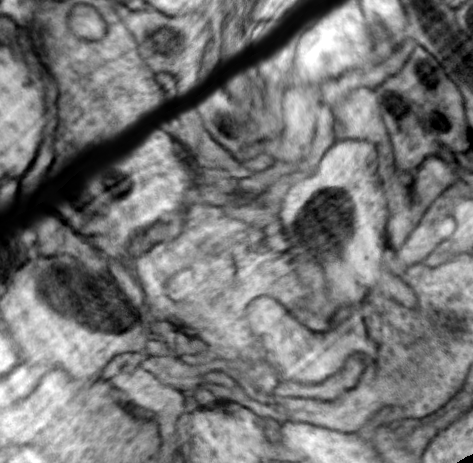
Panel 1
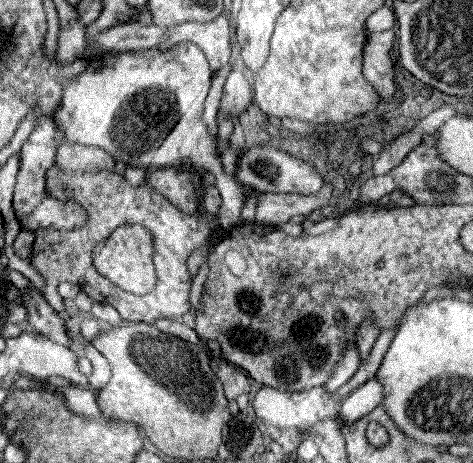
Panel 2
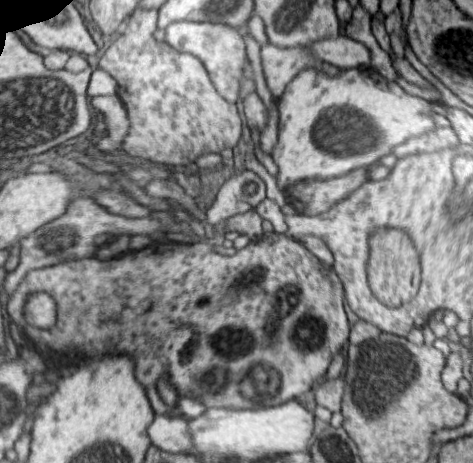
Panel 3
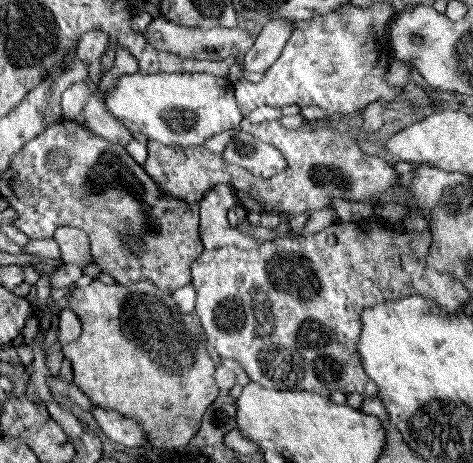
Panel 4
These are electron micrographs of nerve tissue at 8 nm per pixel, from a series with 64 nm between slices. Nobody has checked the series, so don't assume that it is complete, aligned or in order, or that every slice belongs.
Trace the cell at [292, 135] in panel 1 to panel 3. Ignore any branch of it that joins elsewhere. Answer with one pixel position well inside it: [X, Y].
[256, 114]

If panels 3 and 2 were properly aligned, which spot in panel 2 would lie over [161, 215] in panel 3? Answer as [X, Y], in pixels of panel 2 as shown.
[368, 173]

